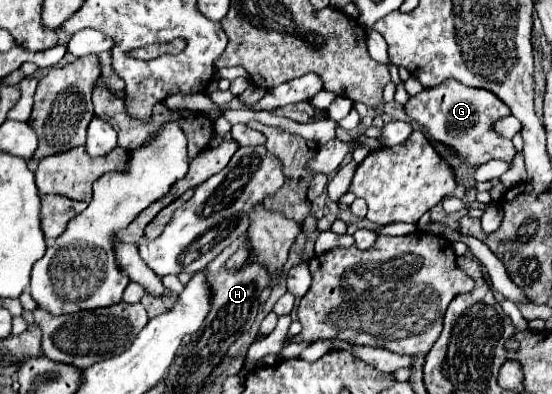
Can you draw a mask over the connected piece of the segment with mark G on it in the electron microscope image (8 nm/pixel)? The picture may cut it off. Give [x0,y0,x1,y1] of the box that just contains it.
[404,79,516,167]

